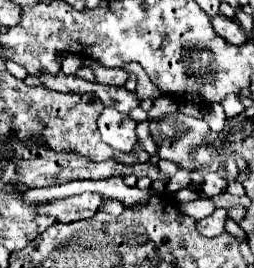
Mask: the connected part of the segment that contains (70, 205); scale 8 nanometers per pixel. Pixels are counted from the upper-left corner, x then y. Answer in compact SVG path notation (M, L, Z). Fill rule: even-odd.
M82 193L82 195L76 195L76 197L56 199L52 203L46 203L46 207L42 207L40 213L50 215L60 223L72 223L72 221L92 217L98 211L102 199L104 197L96 195L96 193Z

